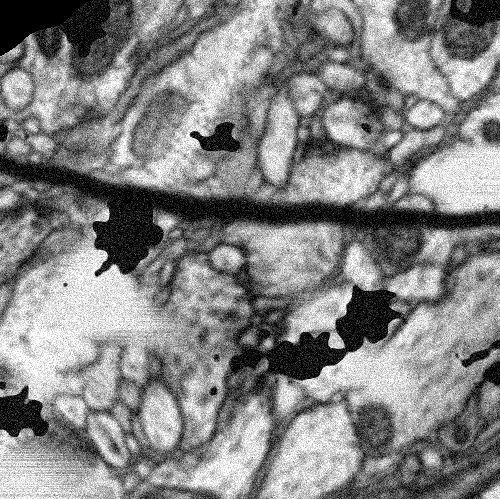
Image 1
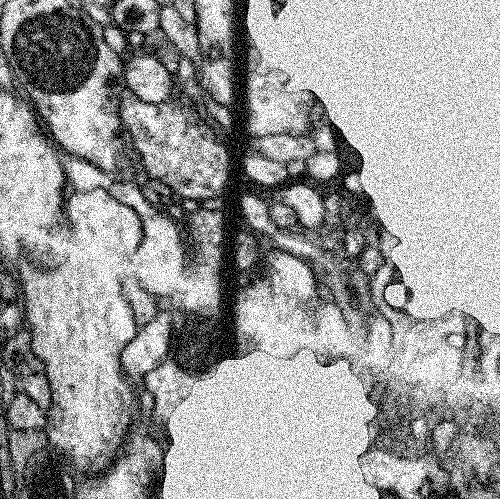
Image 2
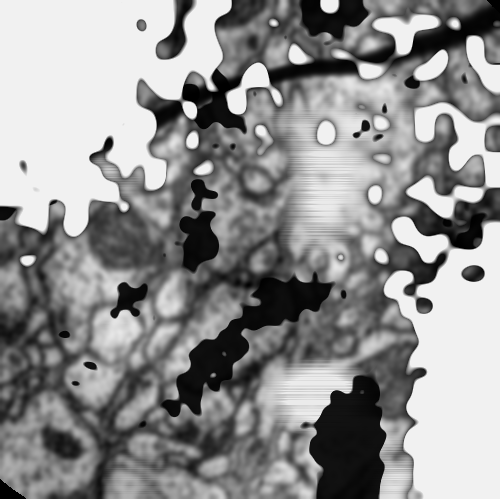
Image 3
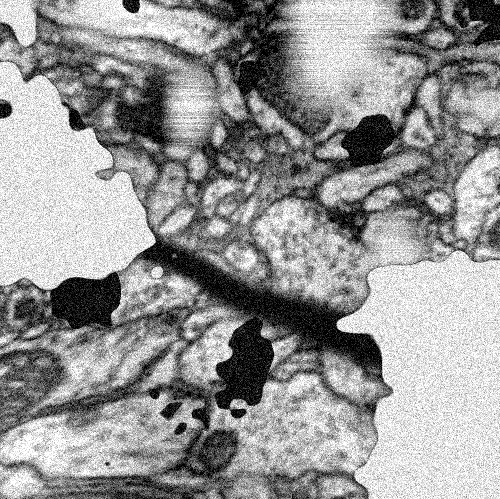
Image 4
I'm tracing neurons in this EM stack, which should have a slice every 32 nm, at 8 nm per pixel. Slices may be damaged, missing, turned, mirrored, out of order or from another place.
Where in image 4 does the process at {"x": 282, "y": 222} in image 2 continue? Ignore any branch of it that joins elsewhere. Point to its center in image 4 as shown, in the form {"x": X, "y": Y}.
{"x": 229, "y": 204}

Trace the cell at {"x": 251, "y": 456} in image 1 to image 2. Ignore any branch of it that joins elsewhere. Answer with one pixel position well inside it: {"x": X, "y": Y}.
{"x": 76, "y": 93}

